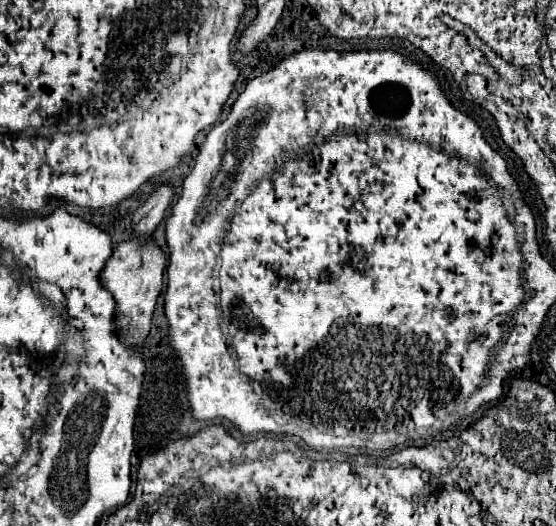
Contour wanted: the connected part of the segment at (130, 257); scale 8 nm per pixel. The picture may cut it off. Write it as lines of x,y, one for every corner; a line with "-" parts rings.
131,236
129,240
115,246
113,256
105,264
101,272
103,286
115,296
117,300
117,326
119,334
127,344
143,344
147,338
149,326
151,326
151,314
155,310
157,296
163,288
163,270
167,266
165,252
159,248
159,244
151,236

